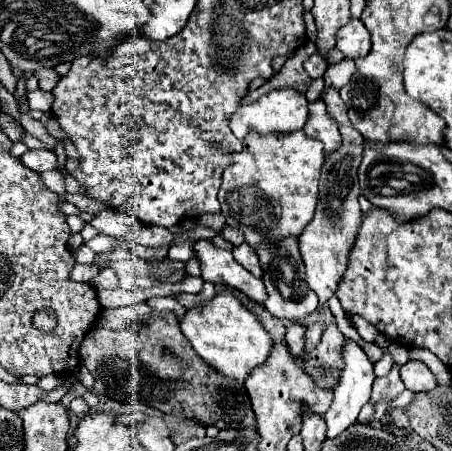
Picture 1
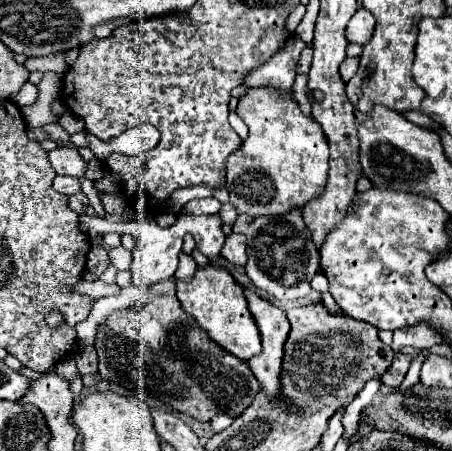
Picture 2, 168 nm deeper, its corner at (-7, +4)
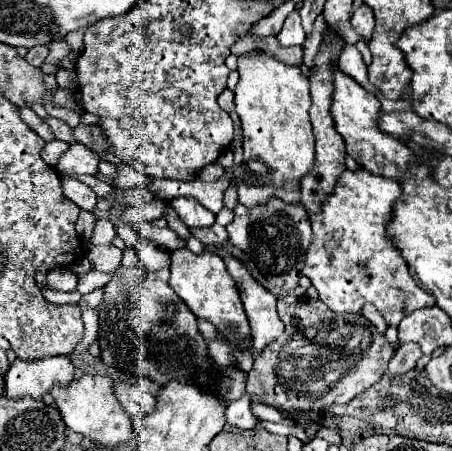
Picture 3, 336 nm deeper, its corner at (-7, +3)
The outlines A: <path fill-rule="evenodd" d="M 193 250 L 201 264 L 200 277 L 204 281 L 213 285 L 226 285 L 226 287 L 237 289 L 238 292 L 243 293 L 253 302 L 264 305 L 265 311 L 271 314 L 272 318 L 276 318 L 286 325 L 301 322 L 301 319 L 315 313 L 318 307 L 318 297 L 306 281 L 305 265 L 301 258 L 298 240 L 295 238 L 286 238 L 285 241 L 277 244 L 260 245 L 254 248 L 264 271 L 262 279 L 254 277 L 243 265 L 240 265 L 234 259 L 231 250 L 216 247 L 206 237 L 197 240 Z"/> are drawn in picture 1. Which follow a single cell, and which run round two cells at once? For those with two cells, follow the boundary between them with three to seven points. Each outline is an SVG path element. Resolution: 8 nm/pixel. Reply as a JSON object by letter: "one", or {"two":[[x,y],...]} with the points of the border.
{"A":{"two":[[262,279],[267,293],[264,306]]}}

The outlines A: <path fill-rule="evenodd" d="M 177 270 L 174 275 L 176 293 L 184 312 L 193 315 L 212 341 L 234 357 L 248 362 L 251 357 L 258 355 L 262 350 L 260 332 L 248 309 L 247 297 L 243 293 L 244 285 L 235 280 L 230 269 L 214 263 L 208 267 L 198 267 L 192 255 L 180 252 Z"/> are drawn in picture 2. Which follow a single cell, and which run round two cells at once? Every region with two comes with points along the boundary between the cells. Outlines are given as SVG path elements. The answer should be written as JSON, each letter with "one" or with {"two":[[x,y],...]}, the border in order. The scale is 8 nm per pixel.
{"A":{"two":[[197,266],[189,279],[176,280]]}}

